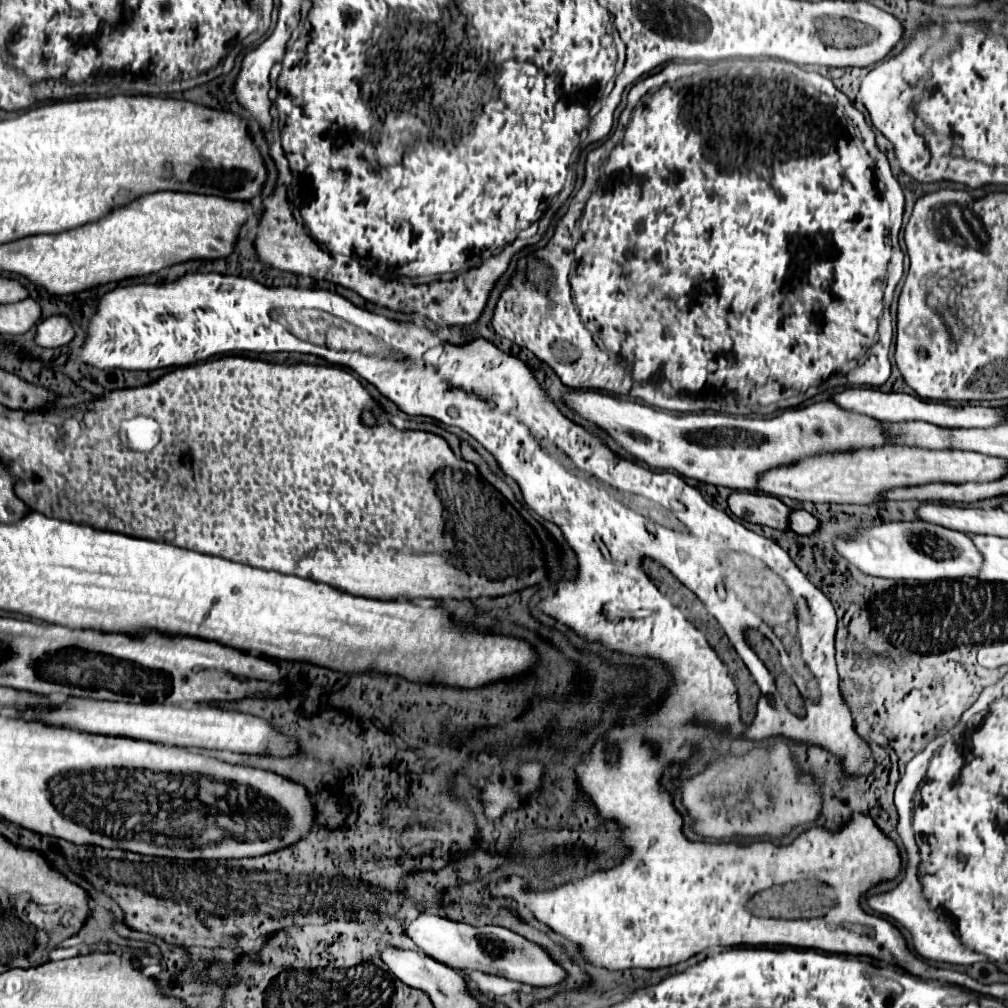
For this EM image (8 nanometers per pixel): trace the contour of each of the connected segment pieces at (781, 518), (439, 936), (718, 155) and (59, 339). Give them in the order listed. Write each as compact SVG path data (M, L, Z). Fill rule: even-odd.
M732 492L728 506L738 520L770 526L776 530L788 530L790 508L778 498L764 492Z
M416 912L414 918L406 918L400 924L420 950L424 950L428 956L434 956L434 960L442 960L448 966L454 966L454 970L482 970L486 974L500 974L530 986L550 986L558 984L564 978L564 970L554 964L538 944L500 926L474 928L428 912Z
M724 60L714 64L714 72L710 72L710 64L706 62L670 62L658 74L640 80L630 94L634 92L646 94L626 126L624 140L614 148L604 166L604 192L590 198L598 176L594 174L596 168L590 166L588 170L586 164L586 180L572 198L566 214L582 214L578 222L578 244L574 244L574 230L568 230L568 224L564 224L564 228L556 228L556 234L548 246L536 250L532 254L534 260L528 260L526 268L530 270L520 268L520 274L512 280L512 286L500 296L492 320L494 330L510 342L534 352L536 358L546 362L568 388L608 390L630 398L642 398L646 404L670 412L714 410L750 414L756 410L756 406L774 402L796 406L796 402L804 402L836 386L882 386L892 368L890 346L893 326L889 310L896 286L904 277L905 254L898 241L904 194L892 174L886 155L877 148L875 133L865 116L850 104L850 100L832 84L832 80L816 72L808 74L790 62L776 60ZM784 256L790 256L790 268L786 268L786 276L780 276L788 262Z
M50 316L36 326L34 344L40 348L58 348L68 344L72 338L74 338L74 330L70 322L62 316Z

